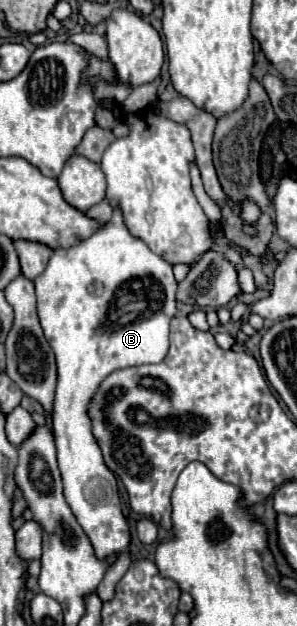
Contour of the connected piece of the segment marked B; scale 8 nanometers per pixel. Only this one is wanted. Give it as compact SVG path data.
M119 208L113 212L111 222L93 232L87 240L81 240L77 246L57 248L49 258L49 264L43 274L35 280L37 294L37 314L47 342L51 344L57 358L57 392L53 402L53 430L57 444L57 460L65 488L65 500L69 502L75 518L91 538L97 556L107 556L113 552L127 552L131 532L121 514L121 500L117 490L117 480L113 472L105 466L101 450L91 434L91 422L87 416L87 404L93 398L95 390L113 370L141 364L161 362L169 350L169 322L177 312L175 290L177 282L173 278L173 268L153 254L149 246L133 238L123 224Z

